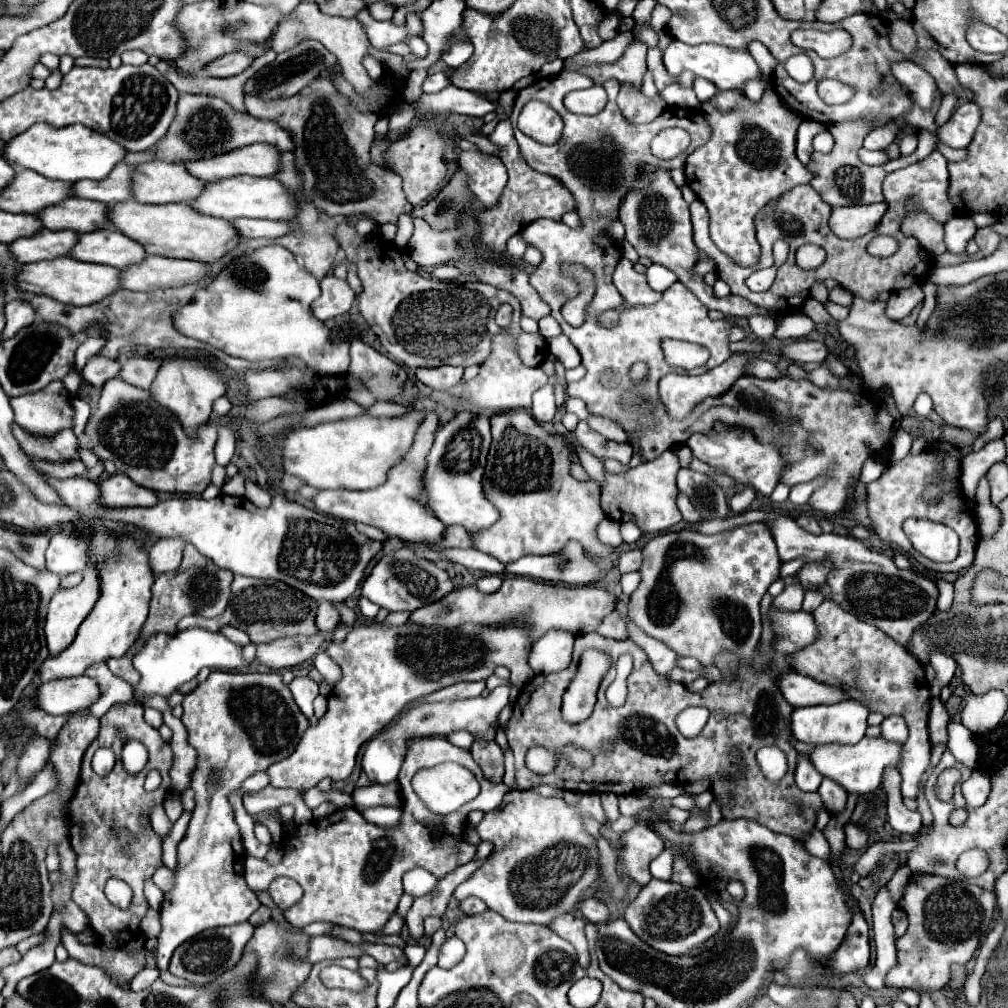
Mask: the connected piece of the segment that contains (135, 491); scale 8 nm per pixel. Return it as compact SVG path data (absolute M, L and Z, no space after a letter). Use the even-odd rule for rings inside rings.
M115 474L107 480L101 480L101 502L113 508L121 506L153 506L159 502L157 494L149 488L135 484L125 474Z

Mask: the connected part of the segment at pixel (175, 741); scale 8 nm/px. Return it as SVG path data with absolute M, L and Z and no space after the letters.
M149 698L147 706L157 708L163 714L163 723L175 732L175 736L171 738L171 748L175 752L175 760L171 766L171 780L173 780L173 790L183 792L191 786L189 778L193 776L193 770L197 766L197 752L187 742L187 730L183 722L171 714L171 706L167 698Z

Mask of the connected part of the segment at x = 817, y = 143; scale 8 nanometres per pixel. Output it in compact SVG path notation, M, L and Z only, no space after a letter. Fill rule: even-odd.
M823 130L823 134L817 134L813 138L813 148L817 152L829 152L833 148L833 136L829 136L829 132Z

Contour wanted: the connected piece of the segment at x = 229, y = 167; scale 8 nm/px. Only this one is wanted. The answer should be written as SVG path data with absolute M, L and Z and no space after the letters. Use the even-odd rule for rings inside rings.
M251 144L217 158L207 158L205 162L187 162L185 166L205 182L217 182L239 174L273 176L281 170L281 152L271 144Z

